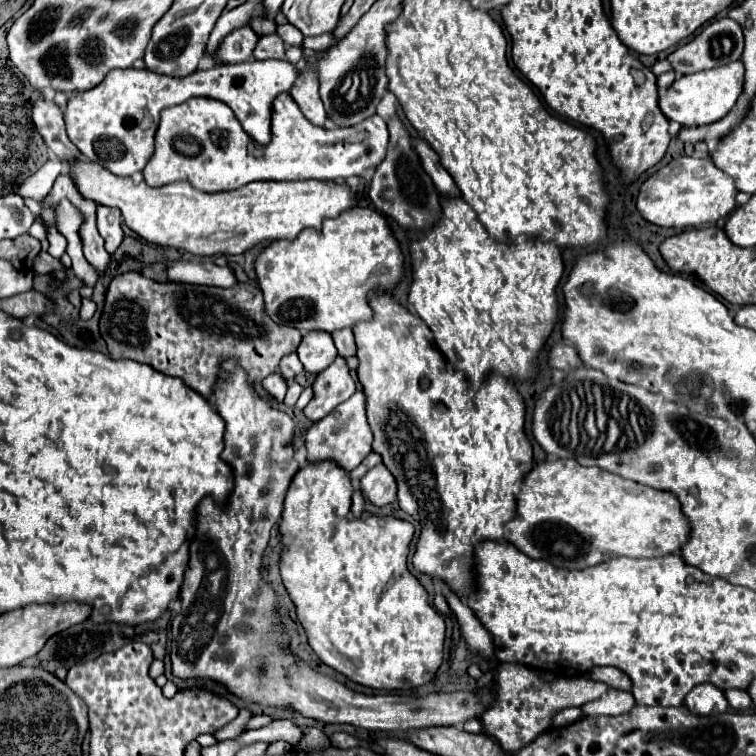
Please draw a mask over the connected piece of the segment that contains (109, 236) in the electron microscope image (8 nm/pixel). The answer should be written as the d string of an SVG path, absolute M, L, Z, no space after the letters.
M98 205L98 231L106 241L106 251L114 253L116 247L120 245L124 233L122 233L122 213L116 211L114 207L104 207Z

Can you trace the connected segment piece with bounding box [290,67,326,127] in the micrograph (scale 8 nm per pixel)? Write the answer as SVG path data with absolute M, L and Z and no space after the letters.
M310 67L300 69L300 79L298 79L298 83L294 83L290 95L292 95L292 99L296 99L304 117L310 123L314 123L318 127L324 125L326 111L324 111L324 103L318 95L318 79Z

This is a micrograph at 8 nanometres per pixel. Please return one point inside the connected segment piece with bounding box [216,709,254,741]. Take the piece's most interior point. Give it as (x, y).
(232, 730)

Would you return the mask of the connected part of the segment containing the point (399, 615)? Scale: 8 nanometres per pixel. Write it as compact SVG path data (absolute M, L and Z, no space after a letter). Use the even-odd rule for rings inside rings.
M332 459L306 463L302 469L298 469L288 487L280 523L284 543L280 561L282 581L296 605L298 619L308 633L308 643L322 663L346 675L348 679L378 691L420 687L432 681L442 663L446 625L442 615L432 607L428 591L406 567L408 549L416 529L412 523L392 515L368 515L364 519L358 517L346 521L344 517L348 515L350 497L352 481L348 471L344 471Z

